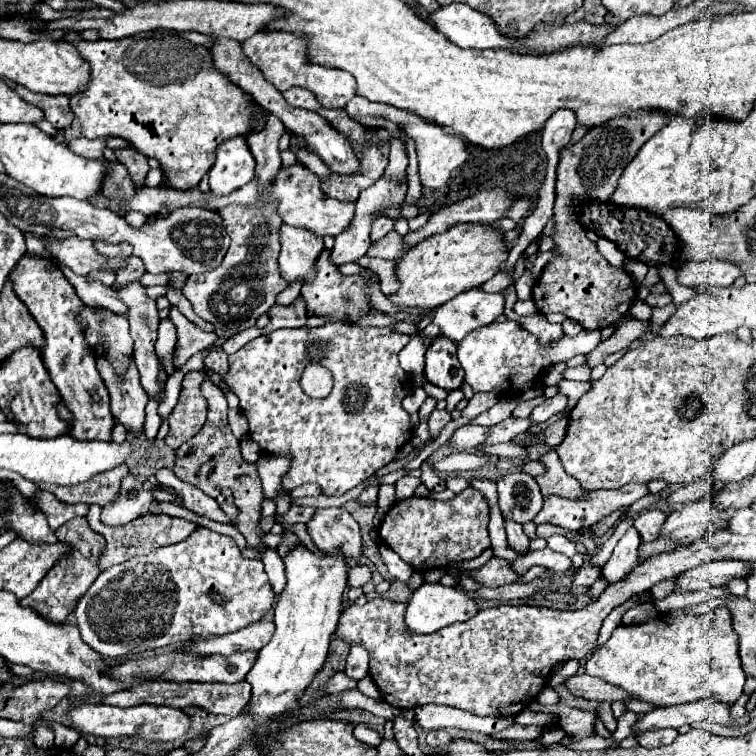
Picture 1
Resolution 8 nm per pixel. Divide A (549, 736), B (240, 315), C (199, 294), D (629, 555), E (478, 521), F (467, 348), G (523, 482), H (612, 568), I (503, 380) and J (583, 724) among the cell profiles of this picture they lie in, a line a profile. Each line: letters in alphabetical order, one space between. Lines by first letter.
A
B C
D H
E
F I
G
J

